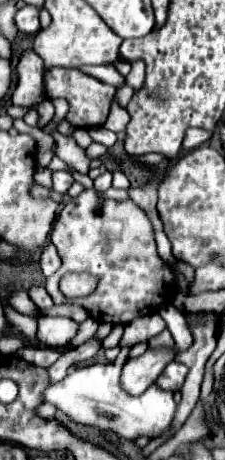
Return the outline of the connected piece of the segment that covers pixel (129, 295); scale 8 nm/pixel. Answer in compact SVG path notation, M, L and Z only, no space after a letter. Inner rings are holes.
M84 189L78 197L72 197L62 207L62 211L56 215L56 221L54 221L54 227L50 233L50 241L58 249L62 267L50 279L46 279L46 291L50 293L50 297L54 299L56 305L58 303L78 303L78 305L86 307L88 313L92 315L92 319L96 319L100 323L108 321L112 325L126 325L126 323L134 321L136 317L156 313L162 305L172 301L174 291L176 291L176 273L158 255L156 241L154 241L154 227L152 227L148 213L142 207L138 207L132 199L128 199L128 201L106 199L100 211L98 211L98 205L100 205L100 201L98 201L96 191ZM74 271L84 271L84 273L98 277L98 287L92 295L82 297L82 299L66 299L66 295L62 295L58 283L66 273L74 273Z

